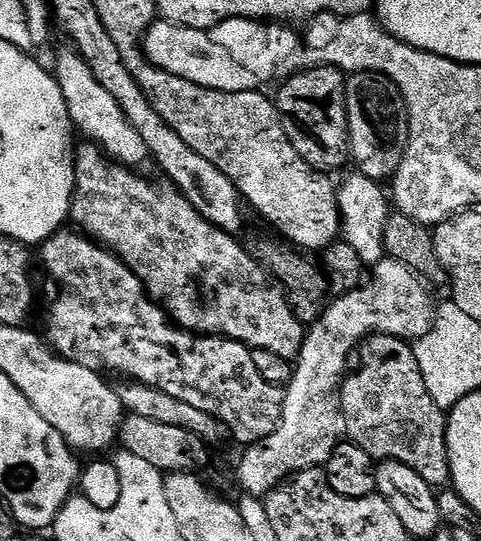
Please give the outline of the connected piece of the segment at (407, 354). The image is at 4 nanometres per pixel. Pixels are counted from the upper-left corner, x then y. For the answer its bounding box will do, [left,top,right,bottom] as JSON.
[339,335,451,487]

